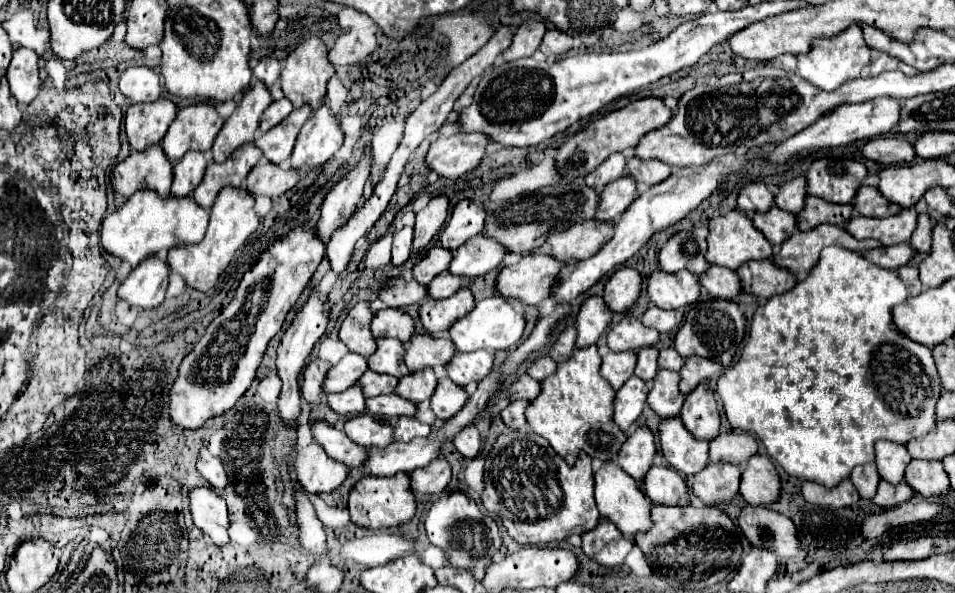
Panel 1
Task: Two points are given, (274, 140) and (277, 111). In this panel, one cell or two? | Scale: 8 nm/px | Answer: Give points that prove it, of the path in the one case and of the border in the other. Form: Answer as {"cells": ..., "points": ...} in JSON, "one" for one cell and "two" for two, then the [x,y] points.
{"cells":"two","points":[[260,133],[269,132],[272,128],[274,128],[274,126],[281,124],[282,120],[285,120],[295,109]]}

